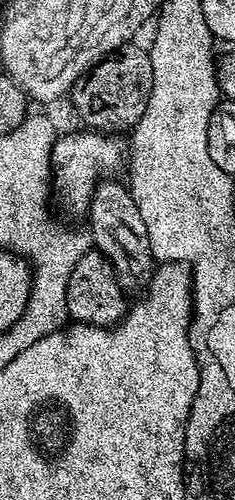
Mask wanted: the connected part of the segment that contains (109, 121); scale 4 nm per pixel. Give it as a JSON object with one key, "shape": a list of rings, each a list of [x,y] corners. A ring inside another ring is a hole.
{"shape":[[[131,41],[117,47],[112,54],[89,67],[70,88],[70,101],[87,128],[103,133],[126,133],[144,117],[148,93],[152,93],[152,61],[149,50],[136,44]]]}

